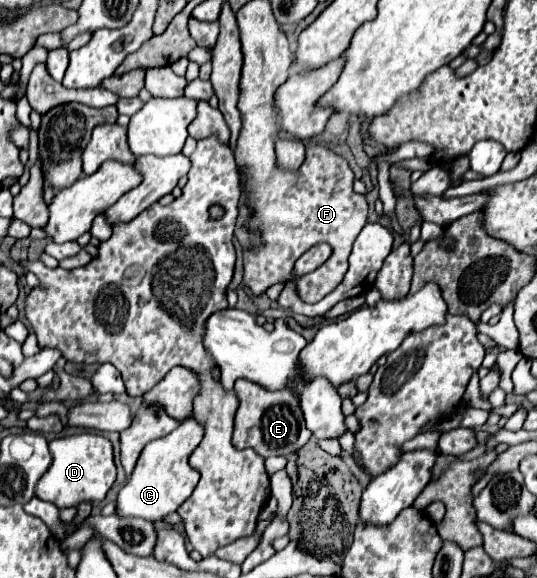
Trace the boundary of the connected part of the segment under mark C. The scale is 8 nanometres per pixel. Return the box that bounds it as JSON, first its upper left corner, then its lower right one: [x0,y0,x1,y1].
[118,416,204,522]

